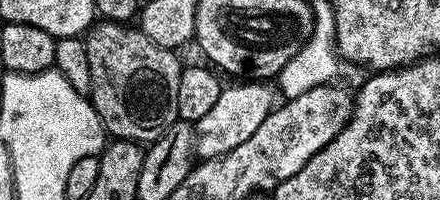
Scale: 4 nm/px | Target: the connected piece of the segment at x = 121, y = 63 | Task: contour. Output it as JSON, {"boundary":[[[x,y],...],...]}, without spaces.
{"boundary":[[[100,21],[87,32],[83,40],[86,55],[90,63],[90,102],[96,110],[96,116],[103,123],[105,132],[113,140],[127,141],[136,144],[136,127],[124,119],[124,85],[126,81],[136,73],[136,69],[156,69],[156,71],[181,71],[182,61],[175,50],[168,50],[156,45],[143,32],[132,25],[113,23],[111,21]]]}

